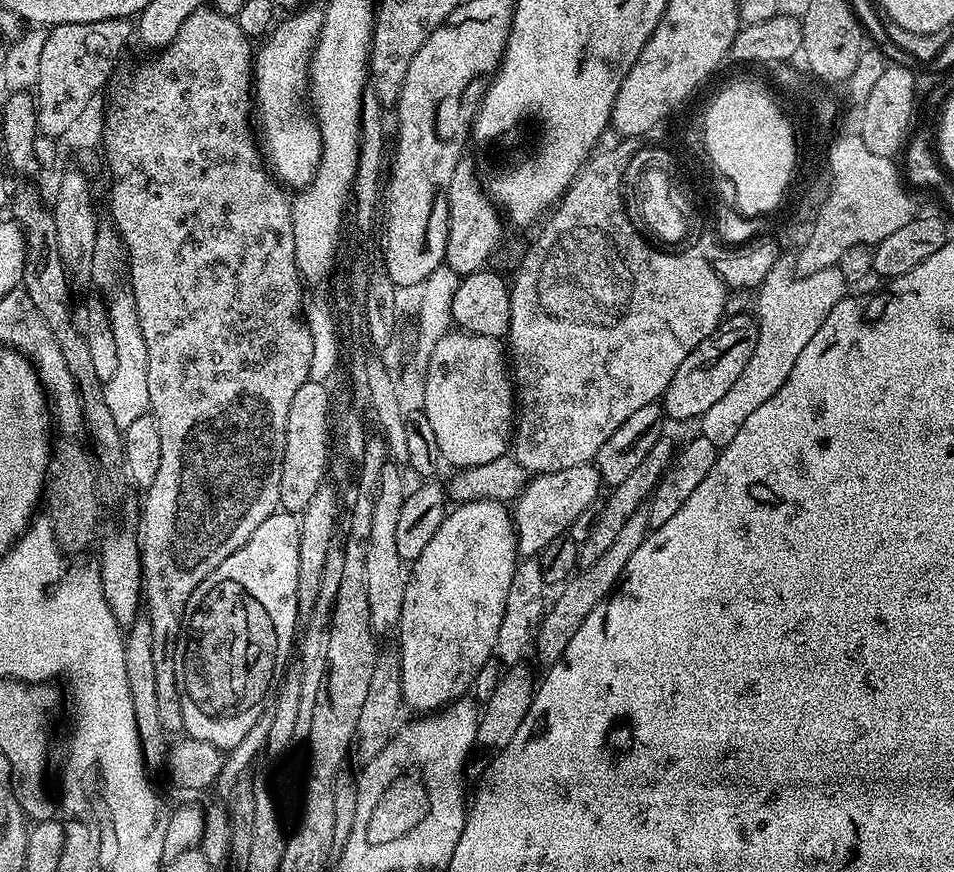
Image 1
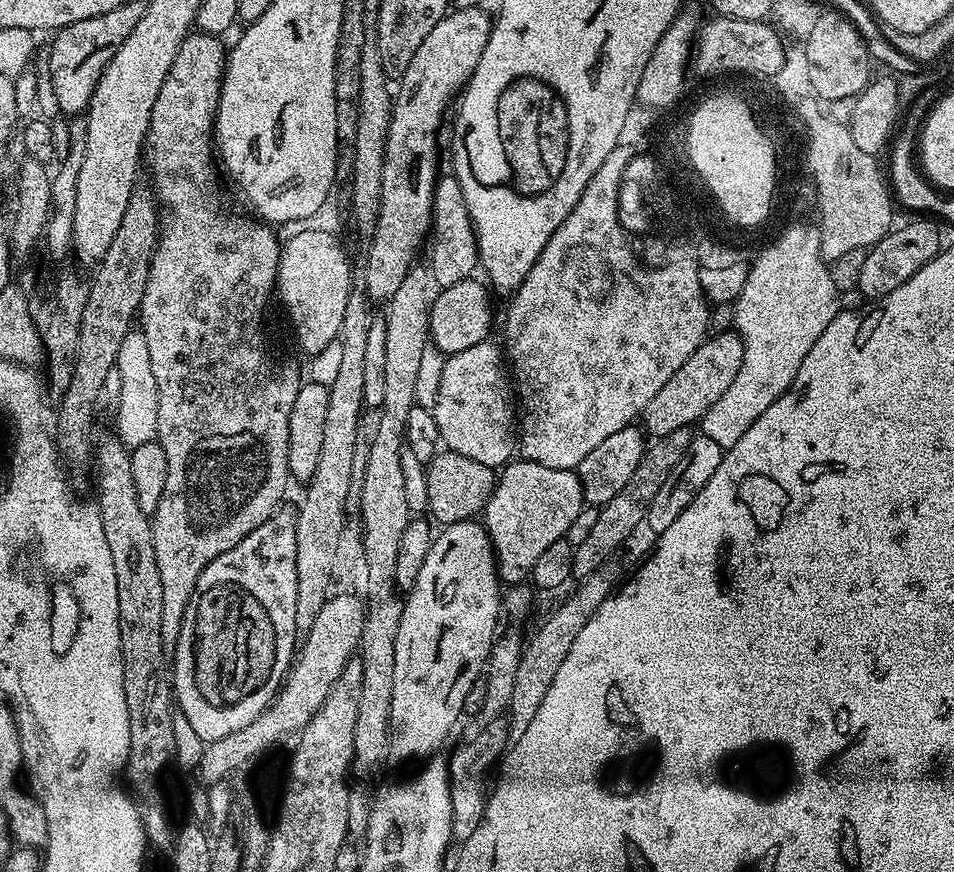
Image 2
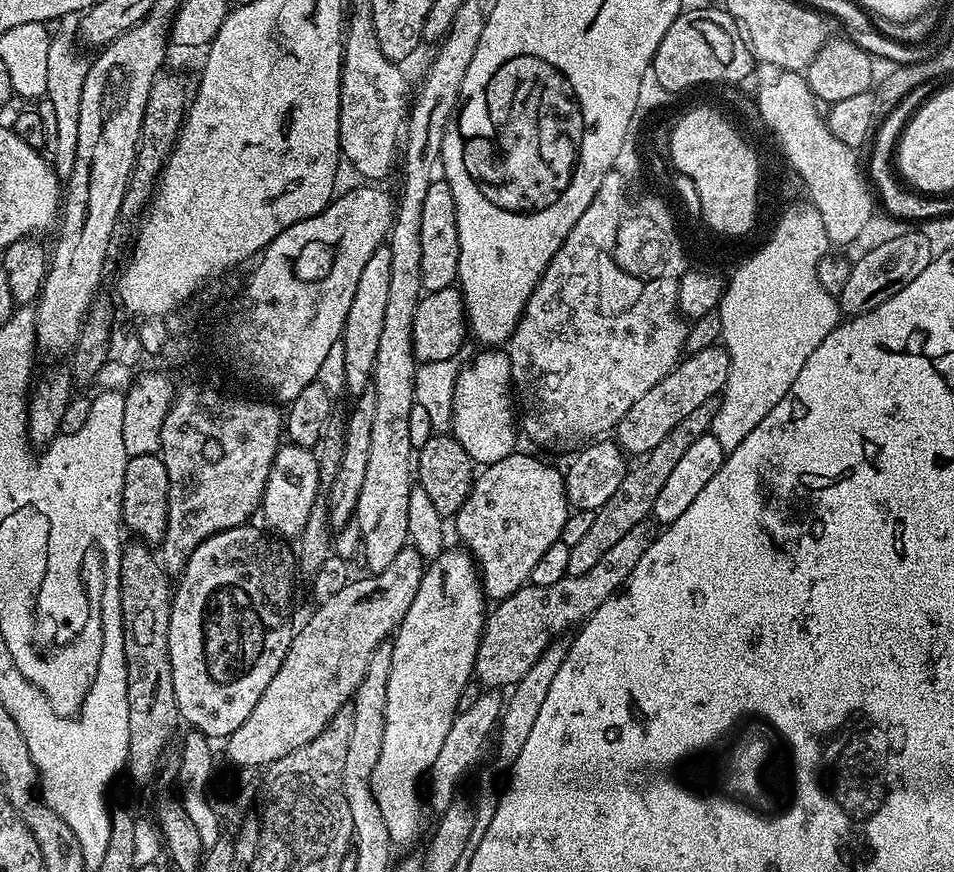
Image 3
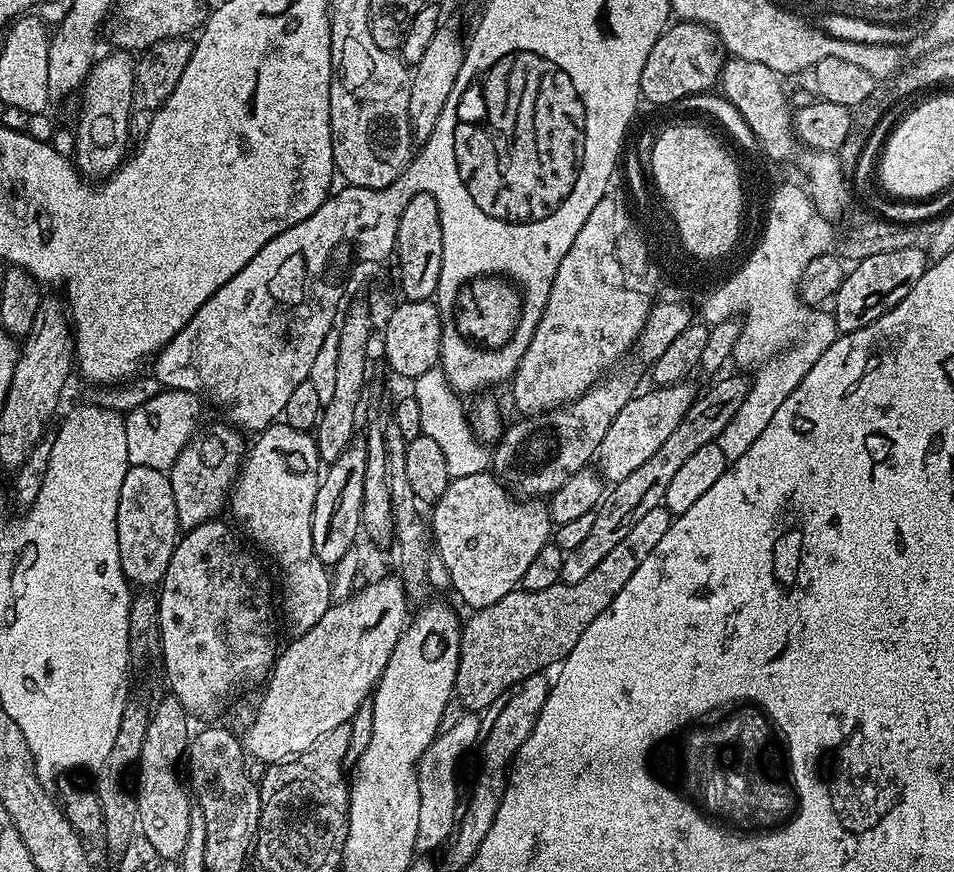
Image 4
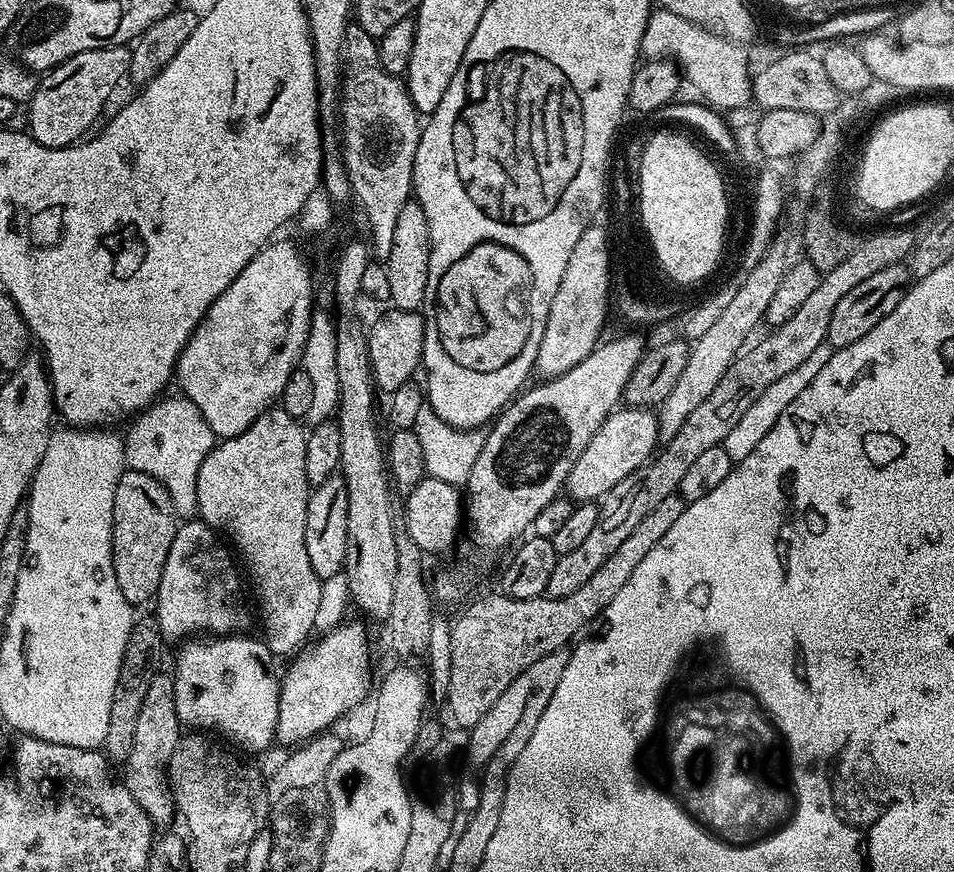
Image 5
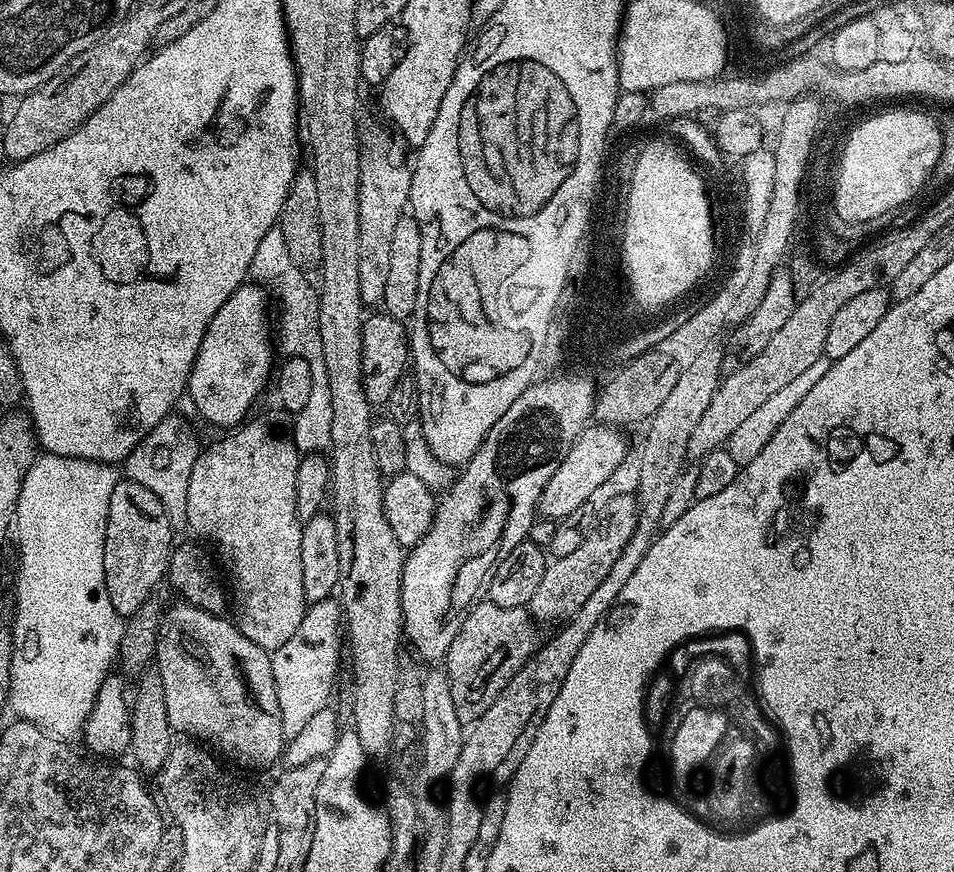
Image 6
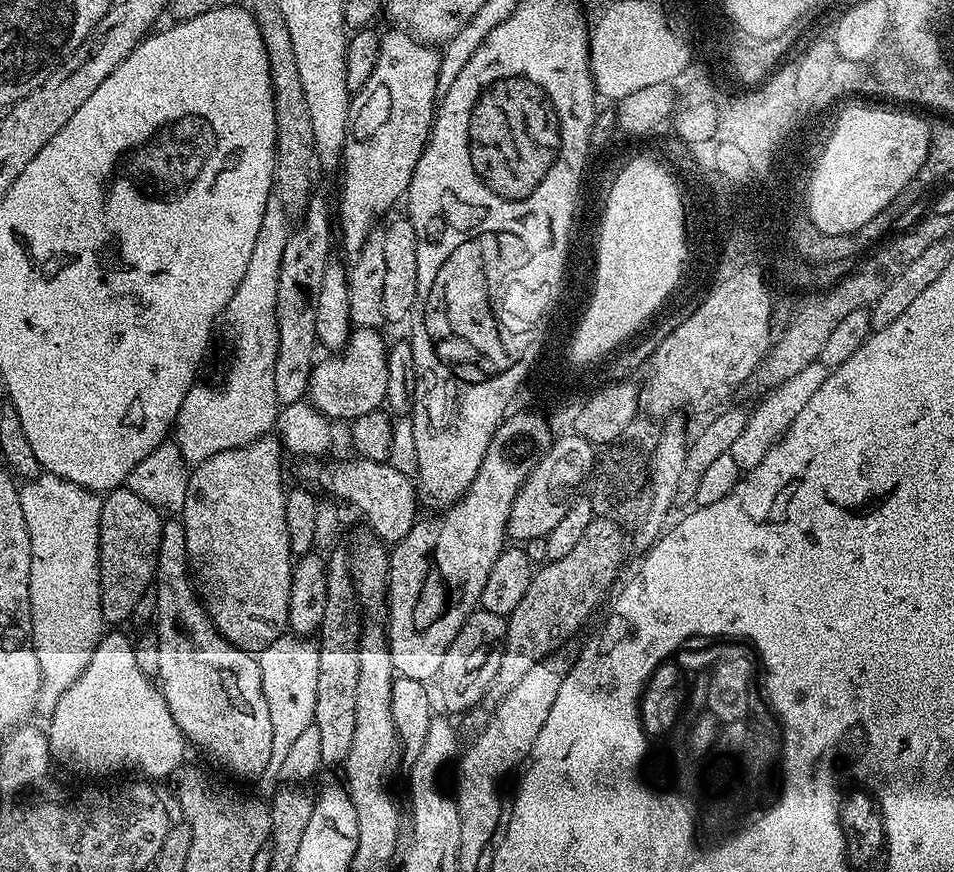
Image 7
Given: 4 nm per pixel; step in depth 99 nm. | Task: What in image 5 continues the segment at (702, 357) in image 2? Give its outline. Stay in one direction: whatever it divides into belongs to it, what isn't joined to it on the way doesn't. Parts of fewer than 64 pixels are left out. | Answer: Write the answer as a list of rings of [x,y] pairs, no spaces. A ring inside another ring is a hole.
[[[617,407],[608,415],[606,422],[598,426],[598,434],[590,438],[586,450],[582,450],[578,462],[574,462],[574,470],[570,470],[568,475],[567,495],[576,502],[599,501],[607,492],[614,490],[622,478],[634,474],[634,470],[653,459],[660,443],[660,422],[653,409]]]

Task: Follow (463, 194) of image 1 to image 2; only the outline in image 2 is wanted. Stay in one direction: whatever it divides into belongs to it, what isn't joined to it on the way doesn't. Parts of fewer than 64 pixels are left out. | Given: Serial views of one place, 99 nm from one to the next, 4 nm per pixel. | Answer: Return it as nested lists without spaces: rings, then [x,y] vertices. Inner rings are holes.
[[[448,178],[448,181],[437,183],[436,203],[432,206],[432,230],[430,233],[430,248],[432,253],[426,257],[426,263],[432,269],[434,282],[441,288],[454,286],[454,282],[462,282],[473,275],[472,271],[477,271],[480,258],[480,248],[476,244],[476,229],[472,226],[472,219],[468,213],[468,208],[464,205],[464,195],[460,189],[460,183],[455,178]]]

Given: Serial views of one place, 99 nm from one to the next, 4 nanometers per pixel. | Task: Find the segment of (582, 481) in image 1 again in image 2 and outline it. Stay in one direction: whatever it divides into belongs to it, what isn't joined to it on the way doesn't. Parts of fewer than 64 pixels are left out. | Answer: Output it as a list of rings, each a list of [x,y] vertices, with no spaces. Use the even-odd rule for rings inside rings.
[[[516,458],[499,469],[493,492],[482,511],[482,523],[488,529],[492,549],[496,551],[496,574],[501,581],[508,586],[527,581],[532,575],[534,562],[538,562],[539,556],[552,543],[567,537],[570,522],[578,518],[578,514],[584,507],[586,505],[580,477],[571,468],[551,468],[542,466],[538,462]]]

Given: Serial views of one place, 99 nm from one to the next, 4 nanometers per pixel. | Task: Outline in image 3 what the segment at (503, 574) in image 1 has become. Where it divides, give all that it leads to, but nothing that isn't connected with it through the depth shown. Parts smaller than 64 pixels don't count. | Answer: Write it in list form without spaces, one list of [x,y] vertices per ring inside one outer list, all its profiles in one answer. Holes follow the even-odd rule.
[[[445,547],[444,550],[427,561],[424,569],[424,577],[418,586],[418,594],[414,594],[414,602],[410,602],[410,610],[406,610],[406,618],[402,618],[400,627],[394,633],[392,645],[392,665],[390,666],[390,686],[386,686],[386,730],[382,734],[382,754],[378,754],[378,762],[374,766],[372,775],[372,789],[374,798],[378,802],[378,810],[382,810],[382,818],[386,820],[386,830],[393,845],[408,844],[420,832],[420,779],[425,779],[426,773],[431,769],[434,758],[438,758],[438,750],[442,750],[442,742],[446,734],[450,734],[450,726],[454,722],[456,713],[460,708],[462,690],[473,679],[476,670],[476,655],[480,645],[480,635],[484,632],[484,622],[486,619],[486,597],[483,588],[480,587],[480,574],[476,566],[476,561],[472,558],[472,553],[463,547]]]

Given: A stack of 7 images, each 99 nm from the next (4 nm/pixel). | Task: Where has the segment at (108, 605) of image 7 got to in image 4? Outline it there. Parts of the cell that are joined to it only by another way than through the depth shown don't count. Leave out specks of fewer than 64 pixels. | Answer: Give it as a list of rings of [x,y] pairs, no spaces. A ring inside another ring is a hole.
[[[150,466],[128,467],[118,494],[116,541],[122,574],[129,585],[152,590],[161,584],[181,535],[178,506],[174,506],[174,490],[168,481],[168,472],[159,472]]]

